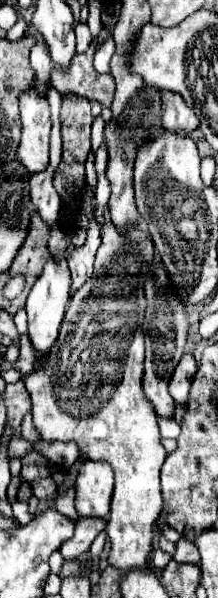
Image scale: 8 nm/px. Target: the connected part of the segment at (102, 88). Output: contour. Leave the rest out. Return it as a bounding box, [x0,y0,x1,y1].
[52,43,114,107]

